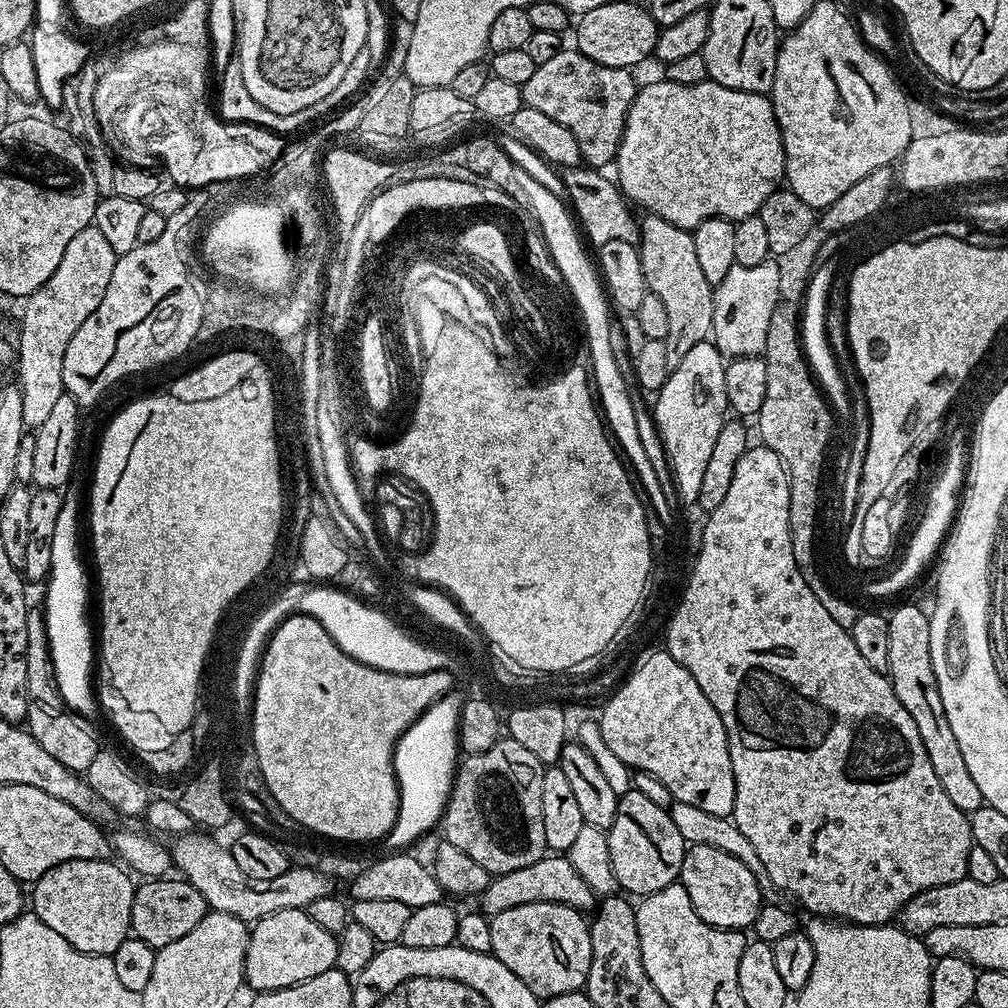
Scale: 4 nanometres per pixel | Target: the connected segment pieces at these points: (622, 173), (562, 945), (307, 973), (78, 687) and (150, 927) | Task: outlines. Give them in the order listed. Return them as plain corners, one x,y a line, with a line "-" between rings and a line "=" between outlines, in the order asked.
657,78
653,84
645,88
643,85
637,91
626,114
615,168
618,187
633,205
641,204
645,213
674,226
695,230
706,218
717,216
735,222
757,215
762,202
766,202
784,180
784,143
767,95
730,90
710,79
694,86
682,86
=
530,902
526,906
514,906
514,910
502,910
502,914
491,917
490,946
495,956
510,974
514,974
541,1001
558,994
581,991
588,983
590,974
590,924
585,913
558,902
=
303,908
278,910
278,914
270,914
266,918
255,921
248,933
245,954
244,980
247,987
252,987
256,992
273,992
289,988
298,982
306,982
318,974
326,974
326,970
336,967
336,944
337,937
314,922
=
79,479
68,481
63,493
62,514
58,514
51,543
51,570
46,582
46,606
48,647
52,649
52,668
56,671
56,685
60,688
62,698
81,714
92,714
98,708
94,695
94,632
88,629
86,604
88,602
88,580
86,572
76,552
78,534
76,519
80,516
=
148,878
144,884
132,893
130,906
130,929
135,939
146,942
152,948
159,949
183,938
210,911
206,898
194,890
183,878

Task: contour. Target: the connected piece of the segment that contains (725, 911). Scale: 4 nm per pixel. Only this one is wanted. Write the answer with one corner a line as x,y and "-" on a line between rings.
691,845
685,851
680,879
678,881
690,894
690,902
694,910
698,910
698,918
716,928
751,929
754,918
758,918
758,910
762,903
760,883
755,874
734,854
726,854
726,850
718,850
714,846

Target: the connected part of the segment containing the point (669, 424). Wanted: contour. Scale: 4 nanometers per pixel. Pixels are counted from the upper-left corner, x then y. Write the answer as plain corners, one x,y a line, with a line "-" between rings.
705,342
693,346
686,358
682,358
678,368
669,372
668,380
654,396
656,428
660,431
668,464
672,467
676,492
684,499
685,505
698,501
698,490
702,486
706,465
710,462
710,453
714,450
714,442
718,442
718,430
722,430
726,422
724,412
727,413
729,407
724,377
725,363
725,357
721,356
715,344

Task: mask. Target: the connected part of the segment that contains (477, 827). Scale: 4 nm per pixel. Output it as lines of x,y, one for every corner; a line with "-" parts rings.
502,738
494,746
490,746
490,750
486,750
482,754
474,754
473,756
464,756
459,761
458,767
454,773
452,781
452,790
448,794
448,803
444,806
444,814
442,817
442,828
444,824
443,839
447,843
458,846
458,850
470,854
470,858
474,858
474,862
478,862
478,866
485,868
489,874
499,874
509,872
510,870
522,870
522,866
530,866
534,862
541,860
548,848
546,842
546,826
542,826
542,774
545,765
541,764
534,754
526,750
525,746
520,746
518,742
511,738

